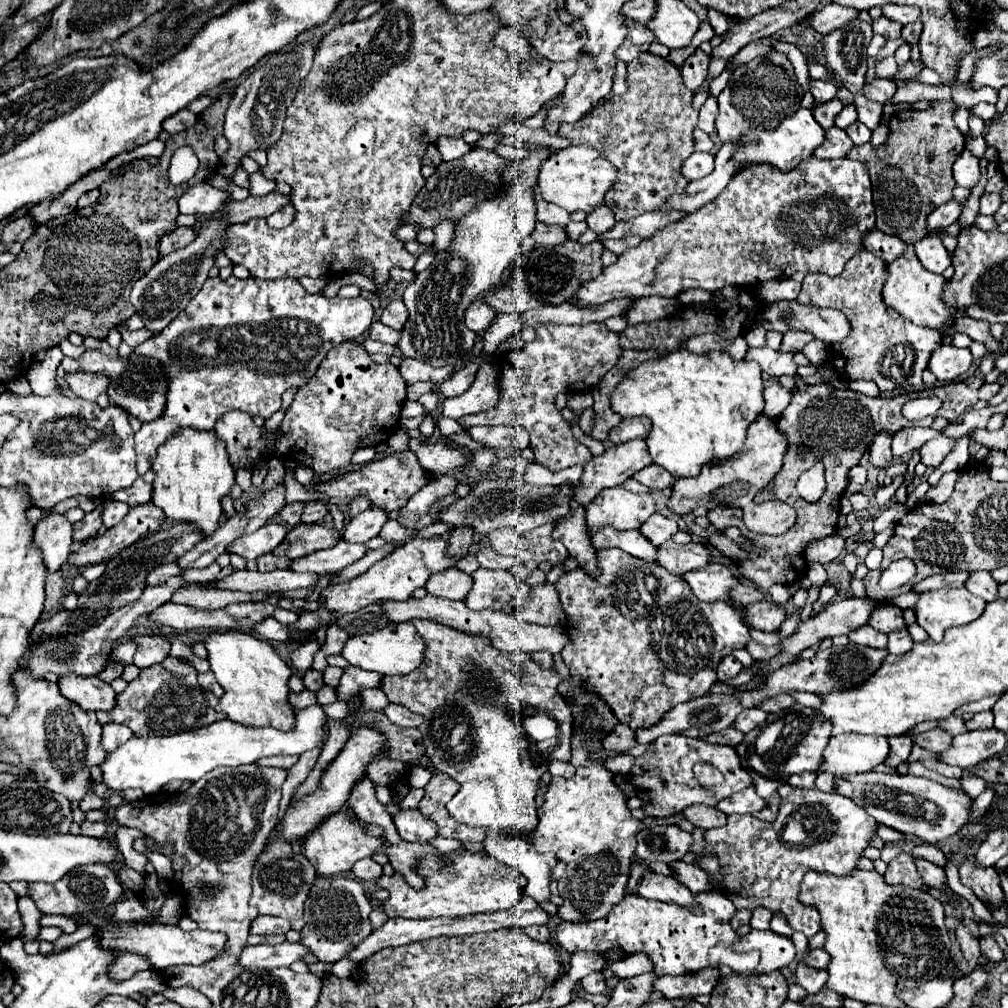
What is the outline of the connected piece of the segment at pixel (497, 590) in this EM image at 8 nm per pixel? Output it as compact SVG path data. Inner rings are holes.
M478 568L472 572L474 586L466 596L470 610L504 610L512 602L526 602L532 588L518 582L508 570L486 570Z

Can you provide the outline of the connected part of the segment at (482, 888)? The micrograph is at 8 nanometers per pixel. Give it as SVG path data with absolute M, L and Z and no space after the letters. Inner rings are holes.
M468 850L458 854L448 854L452 864L440 866L436 856L424 858L420 862L420 874L426 878L426 890L414 890L410 888L400 874L394 876L382 876L378 878L378 884L390 892L390 898L384 902L384 910L388 916L402 916L402 918L460 918L468 914L480 914L480 912L496 912L512 908L521 900L523 889L520 886L516 870L510 866L504 866L502 862L496 862L484 852L472 854Z

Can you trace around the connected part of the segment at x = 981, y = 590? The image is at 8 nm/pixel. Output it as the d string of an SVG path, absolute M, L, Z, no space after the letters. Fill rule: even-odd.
M976 572L976 574L970 574L968 582L966 582L966 588L974 594L974 596L980 596L984 598L986 602L992 602L998 598L998 582L992 578L990 572Z

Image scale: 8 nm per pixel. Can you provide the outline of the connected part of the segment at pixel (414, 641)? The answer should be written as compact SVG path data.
M412 622L388 624L386 628L374 630L370 634L360 634L360 636L350 638L342 650L342 656L352 666L358 666L362 670L372 670L382 676L408 674L416 670L424 658L424 640L416 634L416 630L412 628Z

